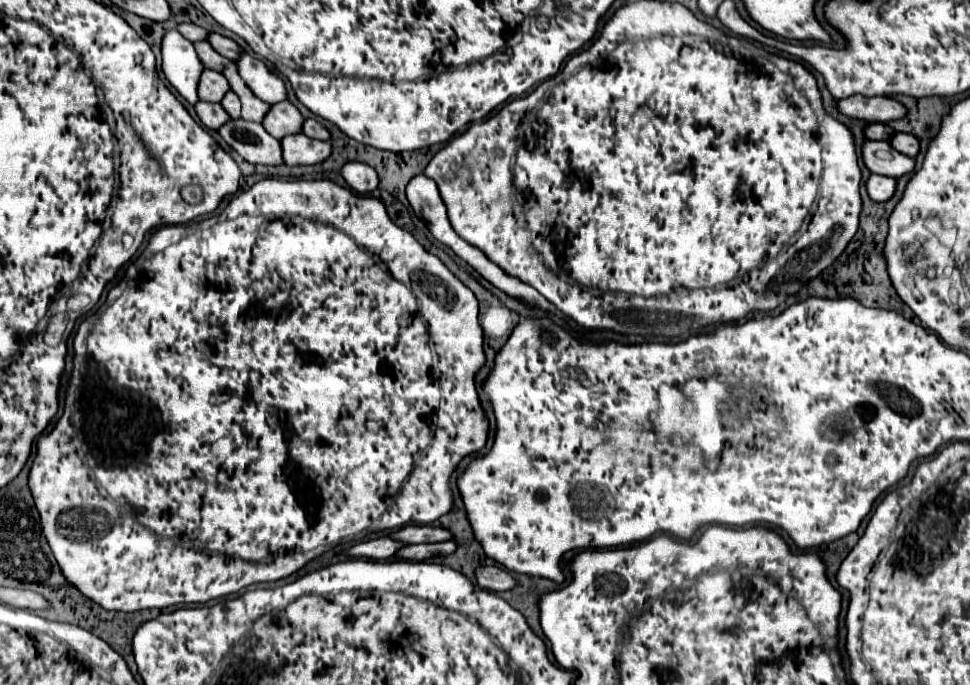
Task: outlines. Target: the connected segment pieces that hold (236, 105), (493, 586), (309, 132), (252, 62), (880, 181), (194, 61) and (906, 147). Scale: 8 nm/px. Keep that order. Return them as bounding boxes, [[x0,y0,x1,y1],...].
[[222,92,240,118],[476,566,518,592],[302,120,330,140],[236,54,288,104],[866,174,896,202],[162,30,204,106],[890,132,920,156]]

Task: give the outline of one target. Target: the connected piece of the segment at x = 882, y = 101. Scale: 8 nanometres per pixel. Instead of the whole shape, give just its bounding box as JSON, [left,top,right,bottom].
[838,96,906,122]

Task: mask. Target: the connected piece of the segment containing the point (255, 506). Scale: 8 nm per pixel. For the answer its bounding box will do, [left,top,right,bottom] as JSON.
[28,178,488,612]

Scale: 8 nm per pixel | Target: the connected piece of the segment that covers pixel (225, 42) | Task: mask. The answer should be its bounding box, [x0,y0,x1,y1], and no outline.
[208,34,242,60]

